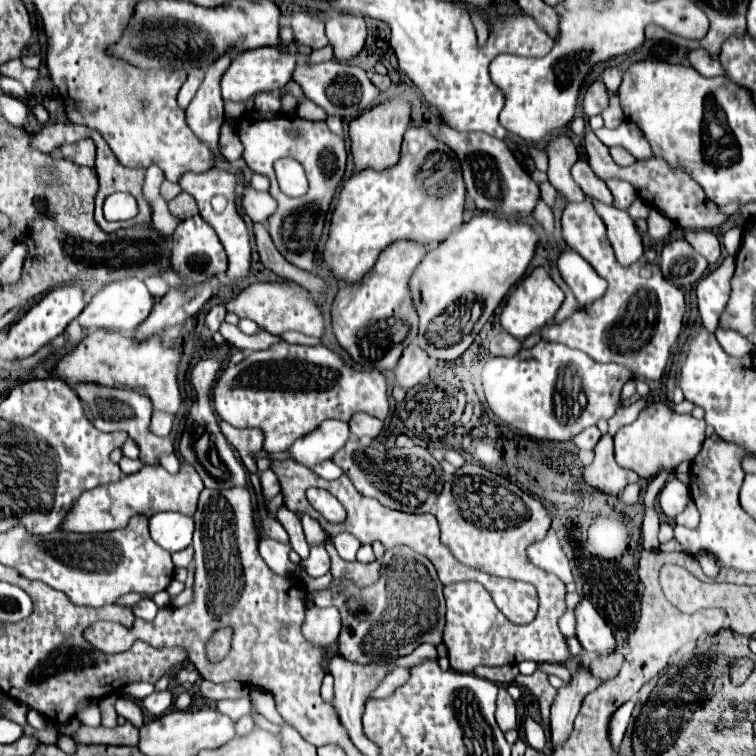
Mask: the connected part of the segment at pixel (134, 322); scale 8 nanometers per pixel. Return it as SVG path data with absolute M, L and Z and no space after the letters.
M129 278L129 280L111 282L103 286L89 300L87 308L83 308L83 312L77 316L77 322L83 328L107 328L113 332L133 332L149 316L151 308L153 308L153 300L147 286L137 278Z

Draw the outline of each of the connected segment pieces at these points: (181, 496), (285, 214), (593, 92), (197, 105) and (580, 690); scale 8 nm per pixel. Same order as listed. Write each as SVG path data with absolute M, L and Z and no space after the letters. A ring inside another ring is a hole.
M181 464L177 474L169 474L163 466L143 466L139 472L129 474L113 484L103 484L99 488L83 492L79 500L67 512L61 530L67 532L109 532L115 528L127 526L129 518L135 514L153 516L157 512L173 510L187 516L193 516L197 510L197 500L203 490L203 480L197 476L195 468Z
M251 110L241 118L239 138L245 148L243 158L247 166L253 172L261 172L271 180L269 194L277 200L277 212L273 212L267 218L267 226L275 248L283 254L287 262L295 264L301 270L315 272L317 270L315 246L321 238L325 214L329 210L335 188L339 186L345 172L345 160L347 160L345 140L333 134L325 122L303 120L297 116L289 118L285 114L261 114L257 110ZM289 130L299 130L299 138L293 138ZM279 158L295 158L305 168L305 174L309 178L309 192L305 196L289 198L279 190L273 170L273 164Z
M591 84L585 90L583 96L583 112L585 116L601 114L601 110L607 106L607 88L603 84Z
M225 54L217 58L213 64L207 66L205 70L205 80L201 88L197 90L195 98L187 106L187 124L189 128L209 146L213 148L215 156L215 168L227 168L227 172L235 174L239 182L243 182L243 172L233 168L229 160L219 152L219 130L224 121L224 101L221 100L221 90L219 90L219 80L225 74L225 70L231 64L231 54Z
M579 664L573 672L569 684L557 690L557 696L551 704L551 744L553 748L561 746L573 728L573 720L581 708L583 698L593 692L601 680L589 672L589 666Z

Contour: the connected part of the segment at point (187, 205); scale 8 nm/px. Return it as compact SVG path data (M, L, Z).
M181 192L175 200L169 202L169 210L171 210L175 216L179 216L179 218L187 218L189 214L191 214L191 216L197 214L197 202L195 202L195 198L193 198L191 194Z

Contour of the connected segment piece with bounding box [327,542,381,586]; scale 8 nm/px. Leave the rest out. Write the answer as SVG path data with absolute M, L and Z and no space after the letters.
M327 544L327 552L331 556L331 574L333 578L341 578L341 580L349 580L357 586L371 586L375 578L379 578L379 564L371 562L371 564L359 564L359 562L345 562L339 558L339 554L335 552L333 544Z

